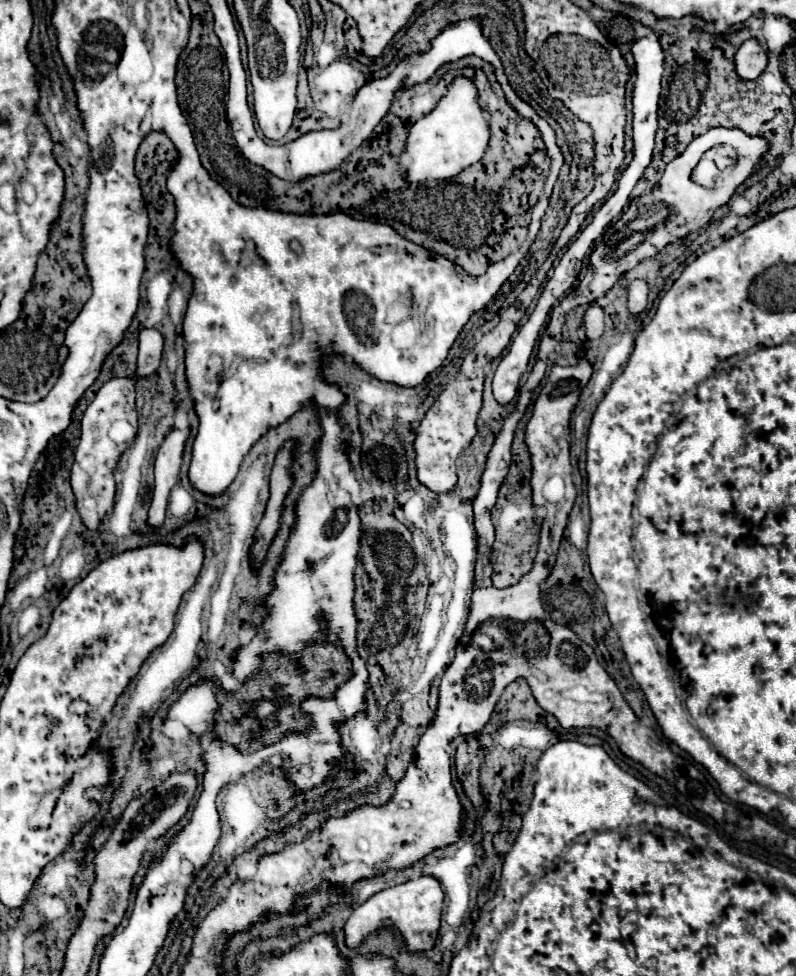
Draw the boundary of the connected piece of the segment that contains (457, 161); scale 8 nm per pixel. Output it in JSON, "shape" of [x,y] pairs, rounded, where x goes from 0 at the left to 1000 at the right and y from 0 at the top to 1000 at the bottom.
{"shape":[[[583,76],[570,78],[560,96],[550,102],[548,111],[533,121],[523,123],[510,141],[513,170],[508,184],[514,188],[538,184],[563,184],[575,180],[588,170],[606,164],[616,145],[616,125],[603,109],[603,96],[598,84]]]}

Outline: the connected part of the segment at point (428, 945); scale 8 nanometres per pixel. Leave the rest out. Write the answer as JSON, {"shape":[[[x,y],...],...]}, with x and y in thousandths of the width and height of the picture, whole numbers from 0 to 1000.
{"shape":[[[528,898],[510,906],[487,910],[482,914],[470,916],[465,922],[452,926],[442,934],[442,939],[437,941],[437,945],[432,949],[432,957],[435,957],[432,965],[435,965],[435,969],[452,969],[460,959],[495,951],[508,959],[513,975],[543,973],[548,969],[550,957],[553,957],[555,926],[558,926],[558,914],[553,910],[553,904],[543,898]]]}

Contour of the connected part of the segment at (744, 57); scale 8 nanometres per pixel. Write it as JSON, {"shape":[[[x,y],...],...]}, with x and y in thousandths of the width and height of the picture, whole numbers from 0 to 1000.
{"shape":[[[942,39],[927,49],[922,61],[925,61],[925,74],[932,82],[950,82],[965,66],[965,55],[952,43],[952,39]]]}

